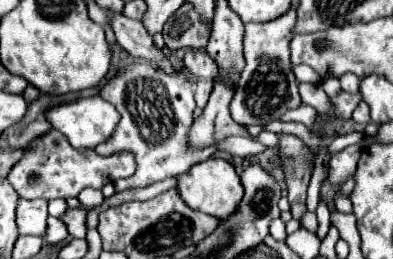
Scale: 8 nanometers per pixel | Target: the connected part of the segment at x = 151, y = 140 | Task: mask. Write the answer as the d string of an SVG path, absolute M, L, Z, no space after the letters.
M134 62L118 70L102 86L100 96L106 102L110 102L120 112L122 118L116 130L112 132L112 138L108 138L108 142L102 142L102 146L96 146L94 150L98 154L132 150L138 160L138 170L134 176L114 182L116 192L150 186L168 176L184 174L184 170L190 170L194 164L208 160L218 150L230 152L232 156L254 156L268 150L264 144L254 142L246 136L232 136L216 146L210 146L204 150L192 150L188 146L188 130L194 120L192 114L194 114L196 102L194 102L192 82L182 70L178 70L176 74L164 74L160 68L156 68L150 62Z

